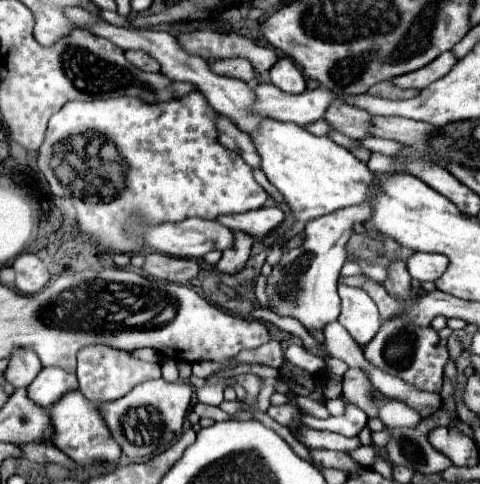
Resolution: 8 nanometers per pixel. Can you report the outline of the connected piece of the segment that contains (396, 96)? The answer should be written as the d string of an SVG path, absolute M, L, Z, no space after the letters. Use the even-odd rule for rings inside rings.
M385 80L385 82L375 84L375 86L369 90L369 94L373 94L373 96L383 96L383 98L393 98L393 100L401 100L401 98L413 98L413 96L417 94L417 90L413 90L413 88L403 90L403 88L399 88L399 86L393 86L391 80Z

